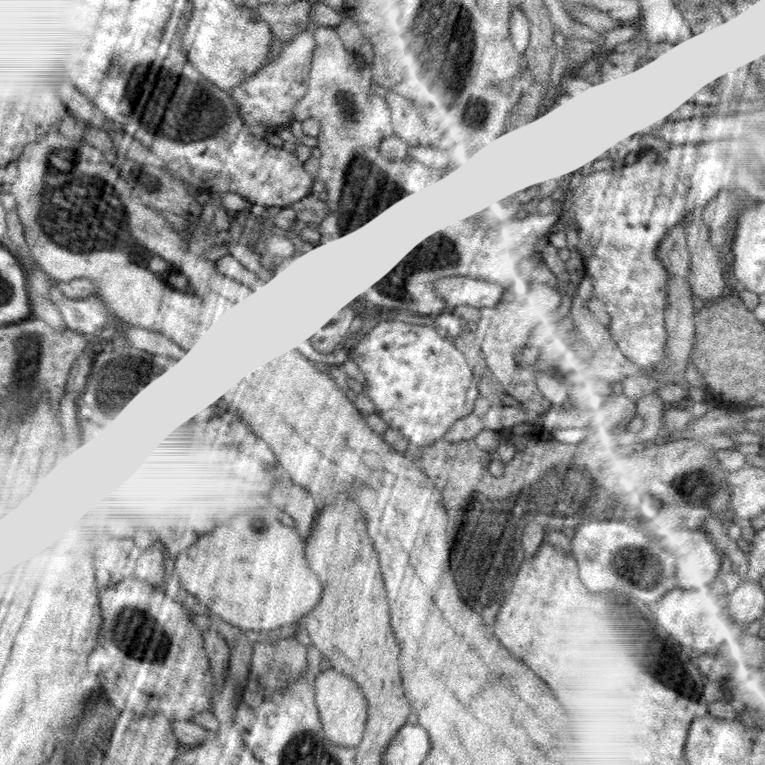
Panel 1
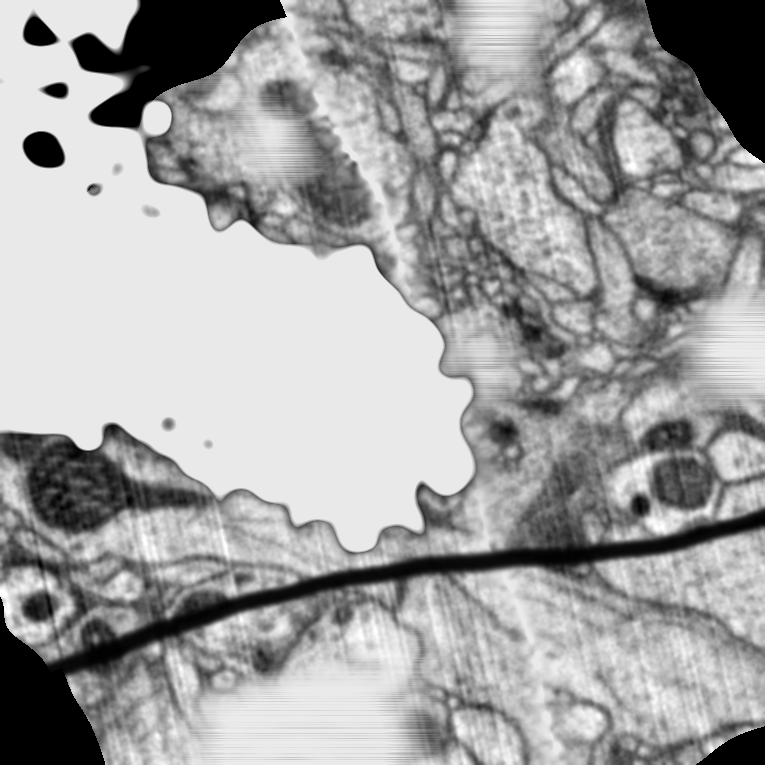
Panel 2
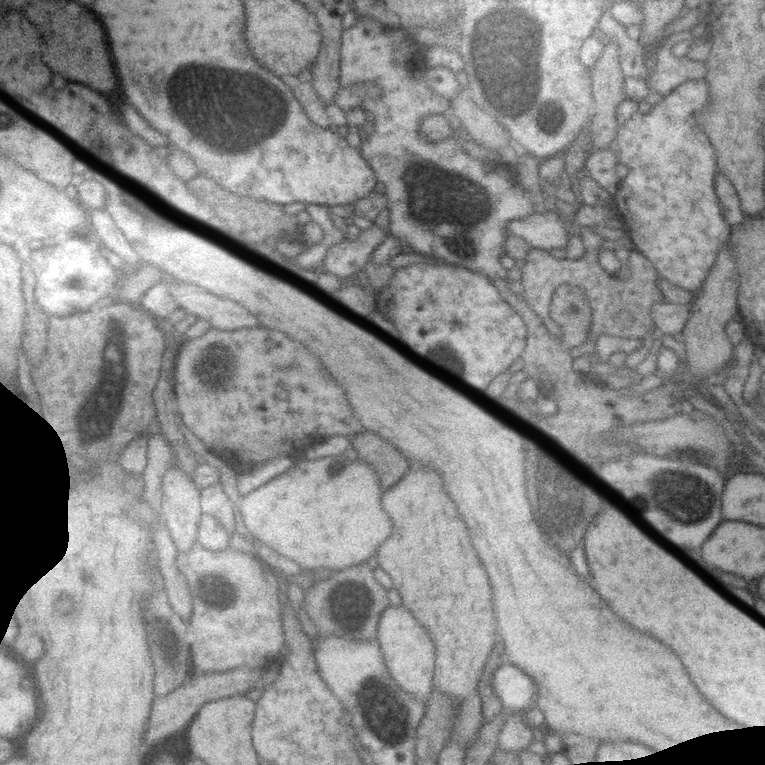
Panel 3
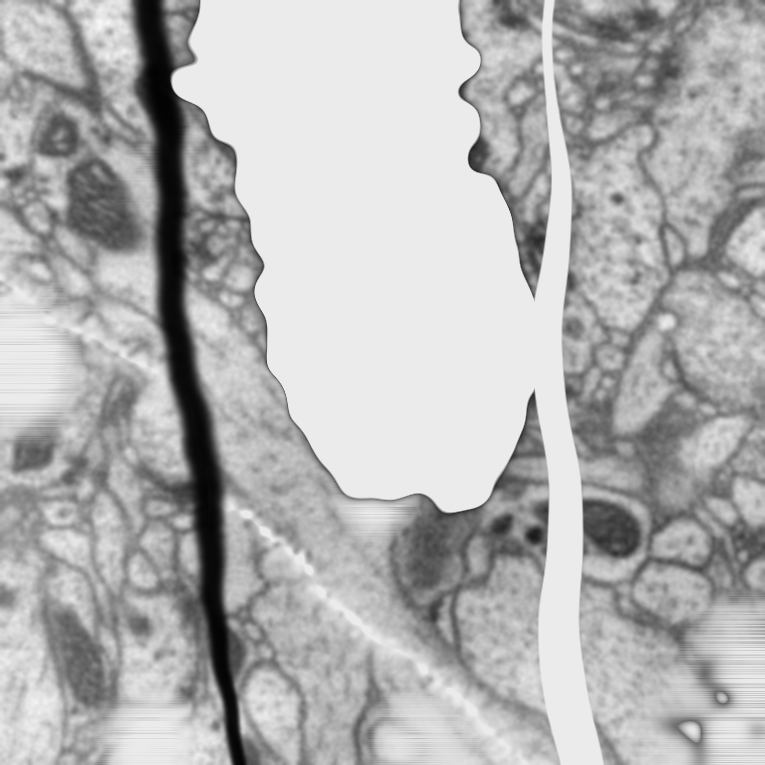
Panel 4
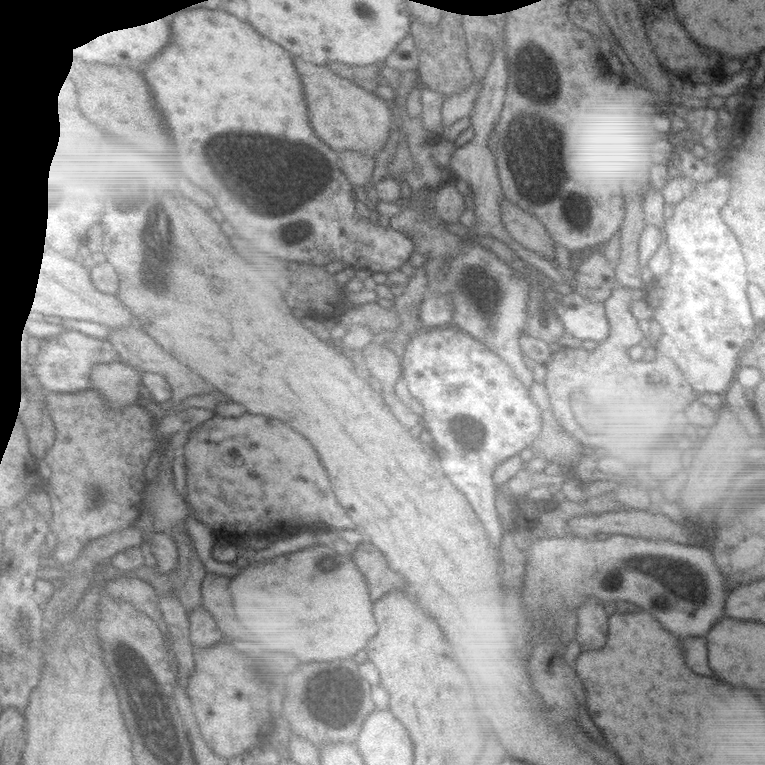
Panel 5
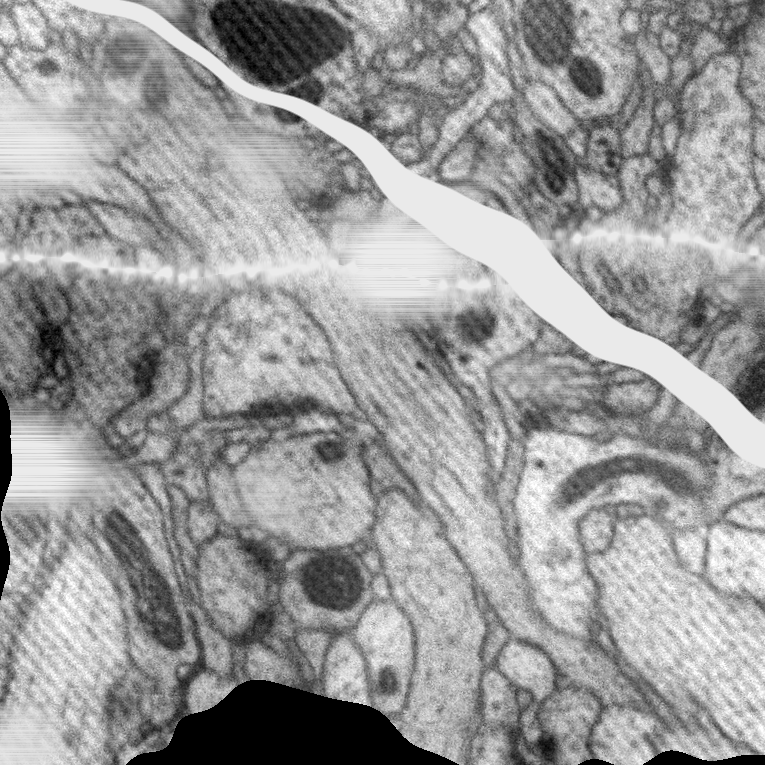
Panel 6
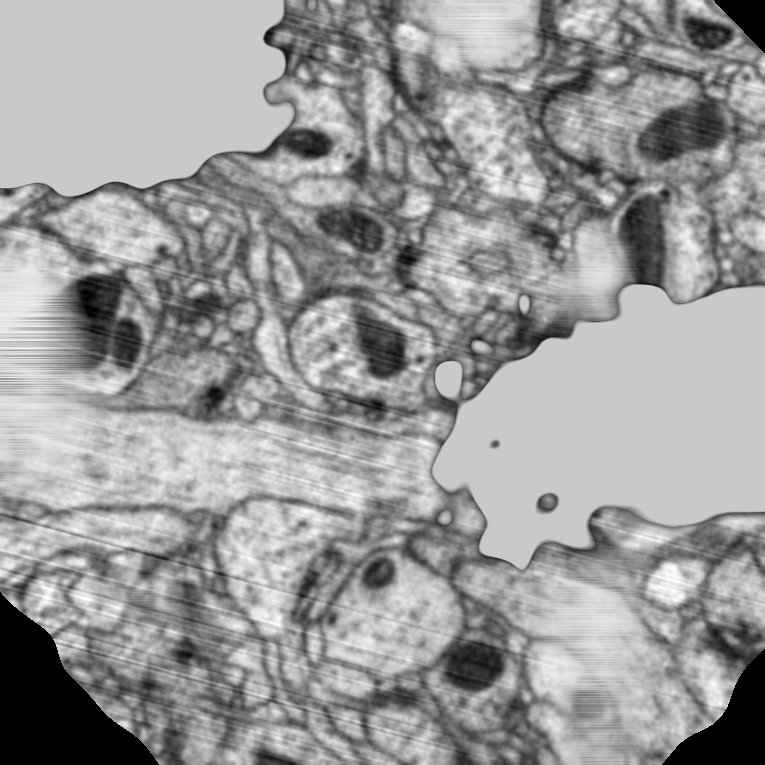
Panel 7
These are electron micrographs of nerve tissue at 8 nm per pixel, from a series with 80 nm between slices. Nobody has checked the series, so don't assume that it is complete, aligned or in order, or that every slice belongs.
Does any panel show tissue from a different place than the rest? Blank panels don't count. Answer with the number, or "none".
none

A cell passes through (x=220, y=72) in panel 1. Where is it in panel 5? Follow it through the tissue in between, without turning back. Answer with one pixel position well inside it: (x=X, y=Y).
(x=345, y=116)

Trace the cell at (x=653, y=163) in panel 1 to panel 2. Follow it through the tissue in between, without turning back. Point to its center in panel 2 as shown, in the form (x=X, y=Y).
(x=504, y=181)

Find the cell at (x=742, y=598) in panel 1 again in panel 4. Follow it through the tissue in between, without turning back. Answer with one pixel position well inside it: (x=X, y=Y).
(x=764, y=574)

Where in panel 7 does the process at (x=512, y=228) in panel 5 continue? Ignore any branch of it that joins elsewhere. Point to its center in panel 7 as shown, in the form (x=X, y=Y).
(x=308, y=192)

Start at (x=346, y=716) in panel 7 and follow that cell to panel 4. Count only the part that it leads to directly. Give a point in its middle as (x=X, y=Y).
(x=141, y=575)

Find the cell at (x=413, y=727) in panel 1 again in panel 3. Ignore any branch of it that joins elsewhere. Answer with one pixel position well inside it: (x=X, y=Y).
(x=516, y=692)

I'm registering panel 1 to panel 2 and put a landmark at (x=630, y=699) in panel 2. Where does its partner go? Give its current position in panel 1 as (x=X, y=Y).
(x=464, y=744)

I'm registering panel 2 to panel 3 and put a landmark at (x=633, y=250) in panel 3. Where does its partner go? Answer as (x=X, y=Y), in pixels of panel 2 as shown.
(x=519, y=276)

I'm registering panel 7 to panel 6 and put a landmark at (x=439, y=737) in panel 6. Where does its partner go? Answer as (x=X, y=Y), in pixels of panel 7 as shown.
(x=662, y=703)

